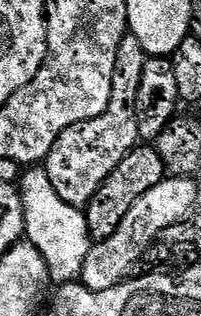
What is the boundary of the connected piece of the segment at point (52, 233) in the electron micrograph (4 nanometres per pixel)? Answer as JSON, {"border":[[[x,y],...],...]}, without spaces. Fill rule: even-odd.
{"border":[[[39,167],[28,172],[22,179],[20,191],[26,239],[41,253],[47,268],[60,267],[76,255],[77,260],[85,260],[92,244],[88,223],[75,204],[65,202],[55,193],[46,169]]]}

